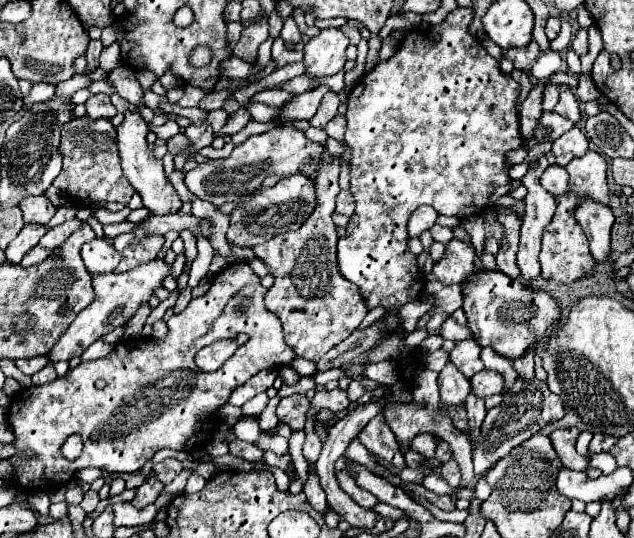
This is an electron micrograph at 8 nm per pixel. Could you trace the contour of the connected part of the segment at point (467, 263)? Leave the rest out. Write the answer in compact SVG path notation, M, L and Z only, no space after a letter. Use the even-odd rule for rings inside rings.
M453 238L445 248L443 258L433 266L433 274L441 284L461 284L463 278L471 276L475 270L475 256L471 242Z

